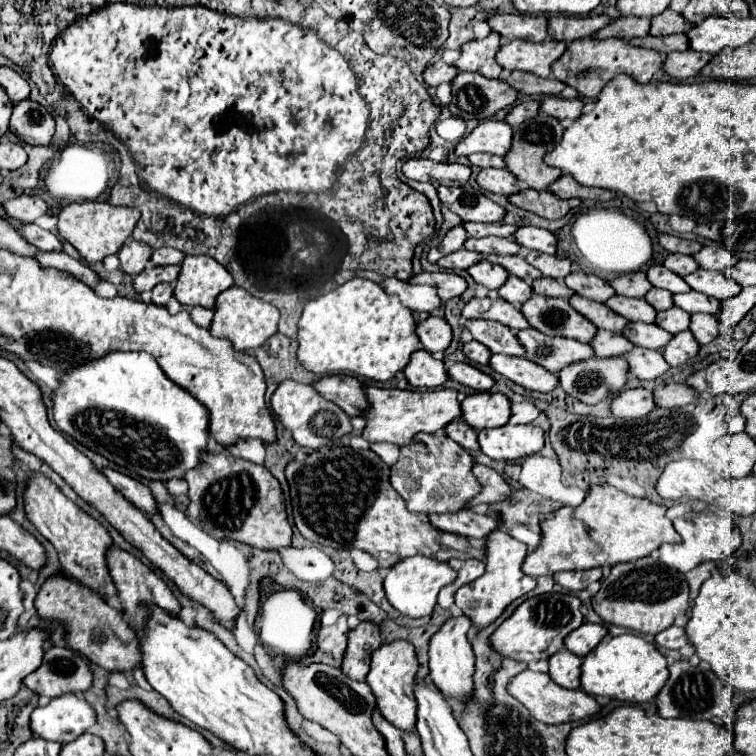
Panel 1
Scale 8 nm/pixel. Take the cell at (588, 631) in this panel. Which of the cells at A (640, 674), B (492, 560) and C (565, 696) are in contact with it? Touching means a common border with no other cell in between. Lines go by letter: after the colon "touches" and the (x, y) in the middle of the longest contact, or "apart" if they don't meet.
A: touches (595, 646)
B: apart
C: apart

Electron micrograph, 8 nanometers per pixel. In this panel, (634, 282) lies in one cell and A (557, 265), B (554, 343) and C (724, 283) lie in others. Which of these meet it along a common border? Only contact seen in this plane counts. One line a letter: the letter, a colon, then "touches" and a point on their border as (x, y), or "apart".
A: apart
B: apart
C: apart

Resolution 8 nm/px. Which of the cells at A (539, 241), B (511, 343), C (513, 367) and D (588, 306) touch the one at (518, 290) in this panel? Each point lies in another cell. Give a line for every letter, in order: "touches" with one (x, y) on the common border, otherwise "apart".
A: apart
B: apart
C: apart
D: apart

